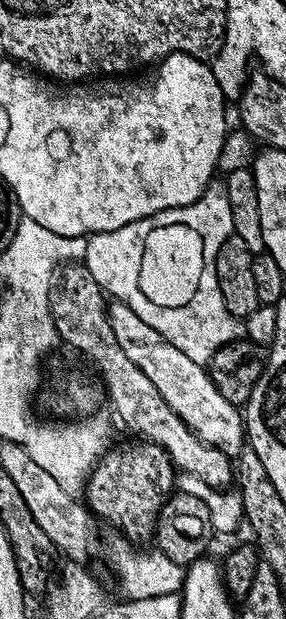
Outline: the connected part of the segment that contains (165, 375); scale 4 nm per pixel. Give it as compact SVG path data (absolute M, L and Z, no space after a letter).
M113 299L108 304L108 321L126 358L130 358L130 362L134 362L134 366L138 366L138 370L158 386L158 394L166 398L170 410L188 424L190 431L202 442L225 452L229 458L239 456L240 449L246 444L241 409L218 394L218 386L214 386L208 377L207 367L194 362L194 358L186 358L178 346L170 346L154 326L146 326L146 322L142 322L142 318L138 318L138 314L134 314L134 310L130 310L122 300Z

